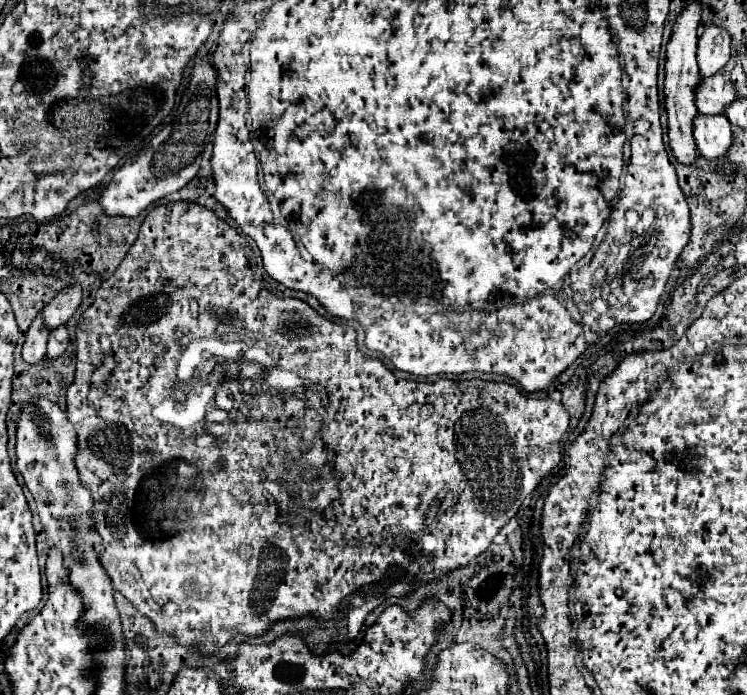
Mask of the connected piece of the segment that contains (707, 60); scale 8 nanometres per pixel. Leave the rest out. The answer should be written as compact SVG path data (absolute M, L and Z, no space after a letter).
M705 25L699 37L699 71L701 75L713 75L725 67L731 55L731 35L719 25Z

